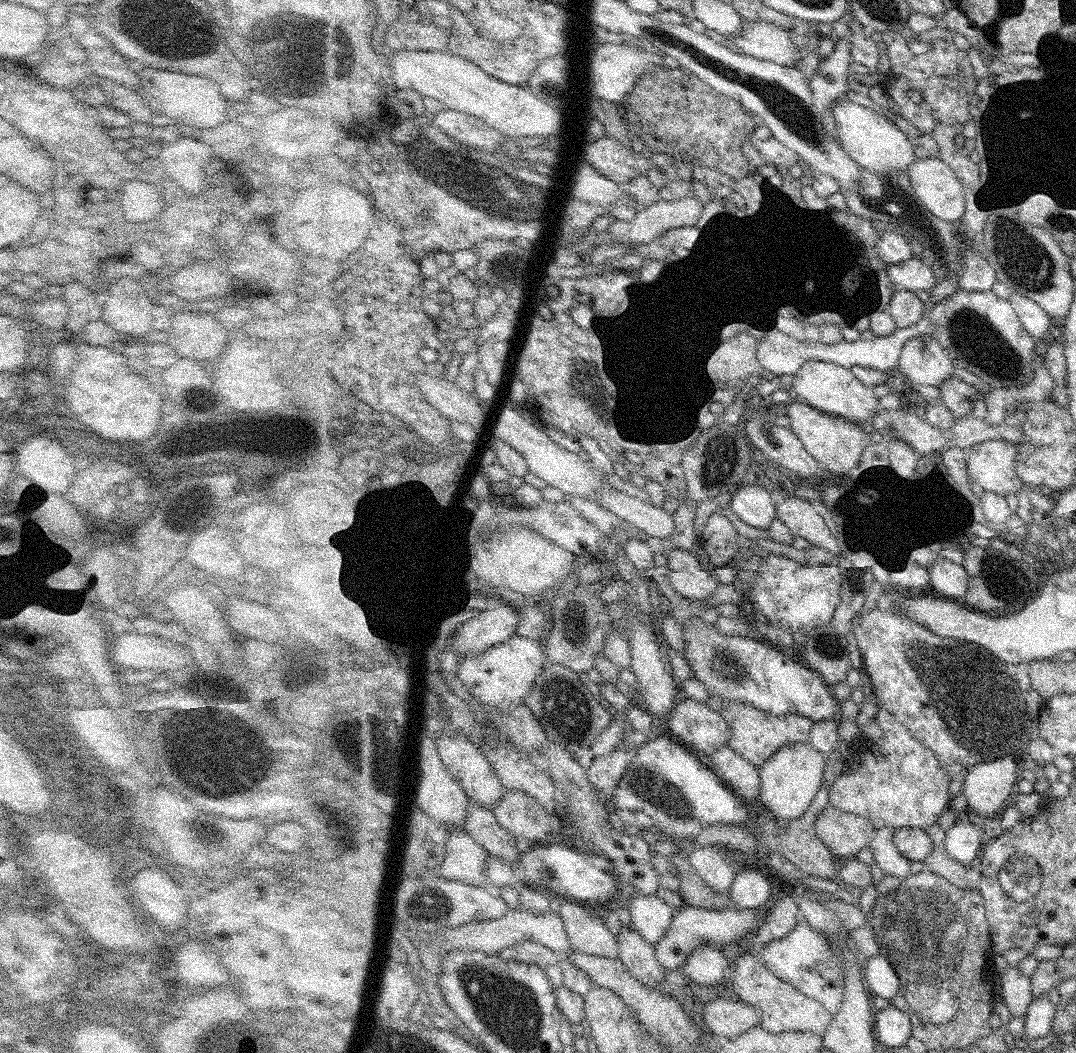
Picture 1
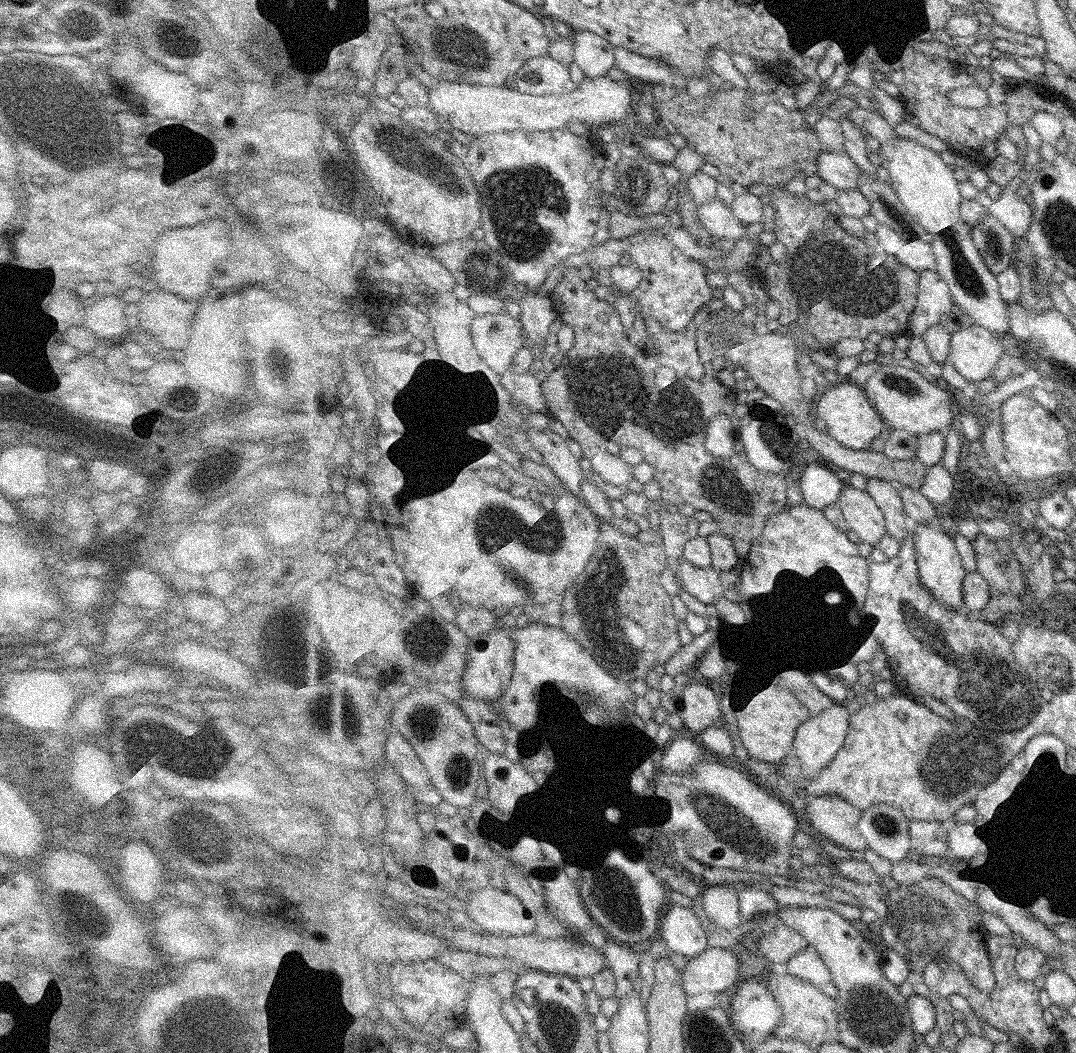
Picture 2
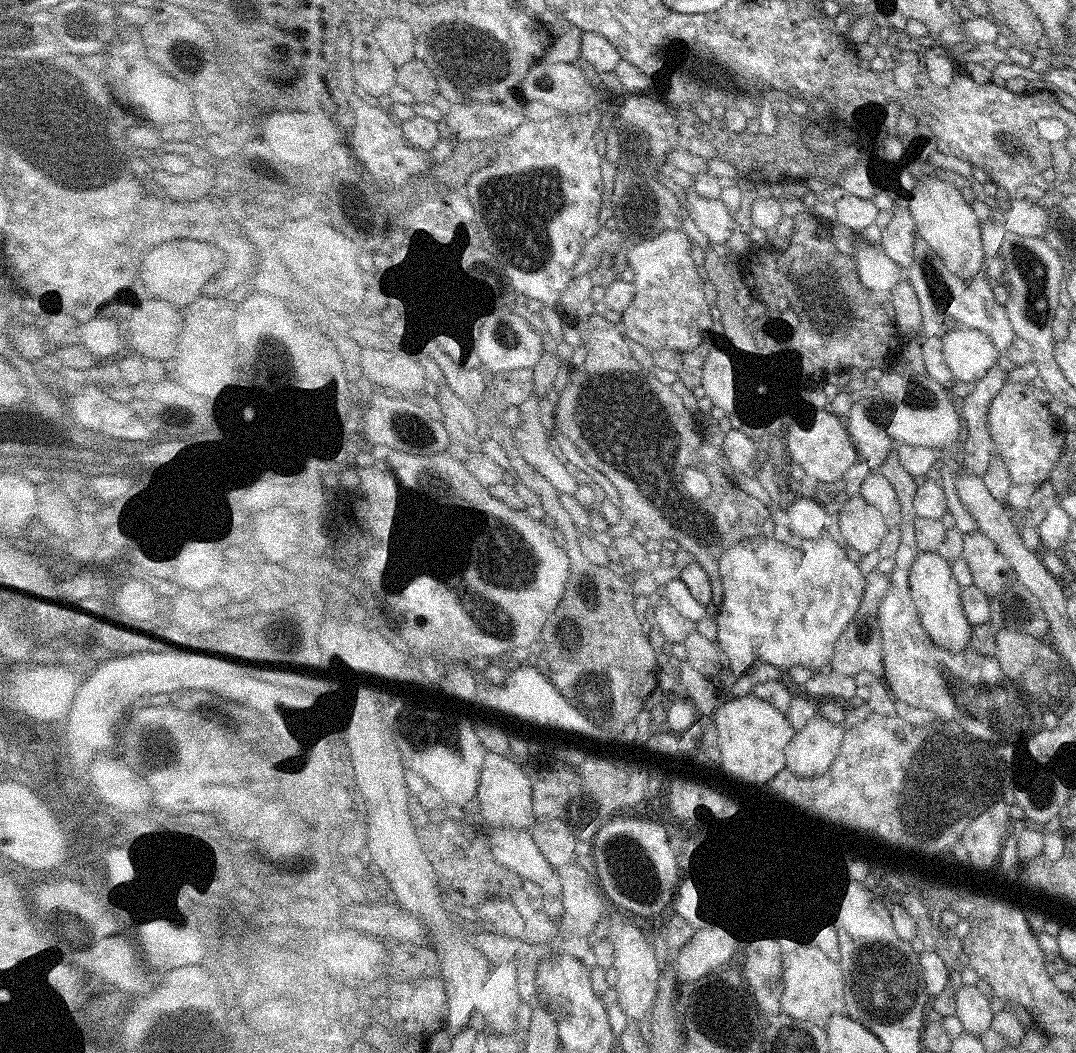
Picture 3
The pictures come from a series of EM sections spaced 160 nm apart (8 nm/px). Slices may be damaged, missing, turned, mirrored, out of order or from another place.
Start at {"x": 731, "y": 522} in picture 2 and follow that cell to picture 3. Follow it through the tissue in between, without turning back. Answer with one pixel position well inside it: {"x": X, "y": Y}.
{"x": 640, "y": 435}

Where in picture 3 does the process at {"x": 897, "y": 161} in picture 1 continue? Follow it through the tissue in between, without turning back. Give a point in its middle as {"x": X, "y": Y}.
{"x": 948, "y": 223}

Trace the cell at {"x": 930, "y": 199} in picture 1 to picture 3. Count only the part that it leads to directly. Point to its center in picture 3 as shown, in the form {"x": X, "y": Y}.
{"x": 1020, "y": 217}

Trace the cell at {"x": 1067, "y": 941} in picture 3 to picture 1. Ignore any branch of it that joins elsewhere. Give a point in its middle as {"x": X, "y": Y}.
{"x": 1039, "y": 1019}

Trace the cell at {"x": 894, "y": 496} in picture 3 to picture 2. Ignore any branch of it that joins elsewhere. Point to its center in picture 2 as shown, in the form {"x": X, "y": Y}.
{"x": 887, "y": 495}

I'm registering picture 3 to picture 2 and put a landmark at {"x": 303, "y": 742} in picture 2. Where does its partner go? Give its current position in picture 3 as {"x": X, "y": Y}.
{"x": 287, "y": 746}

